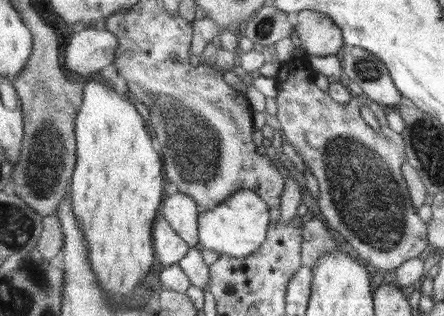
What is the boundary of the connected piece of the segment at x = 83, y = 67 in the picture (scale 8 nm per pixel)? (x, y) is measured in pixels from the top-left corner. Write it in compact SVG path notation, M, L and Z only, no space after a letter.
M103 24L90 25L75 33L65 50L65 67L81 77L99 75L103 67L114 63L119 40Z

